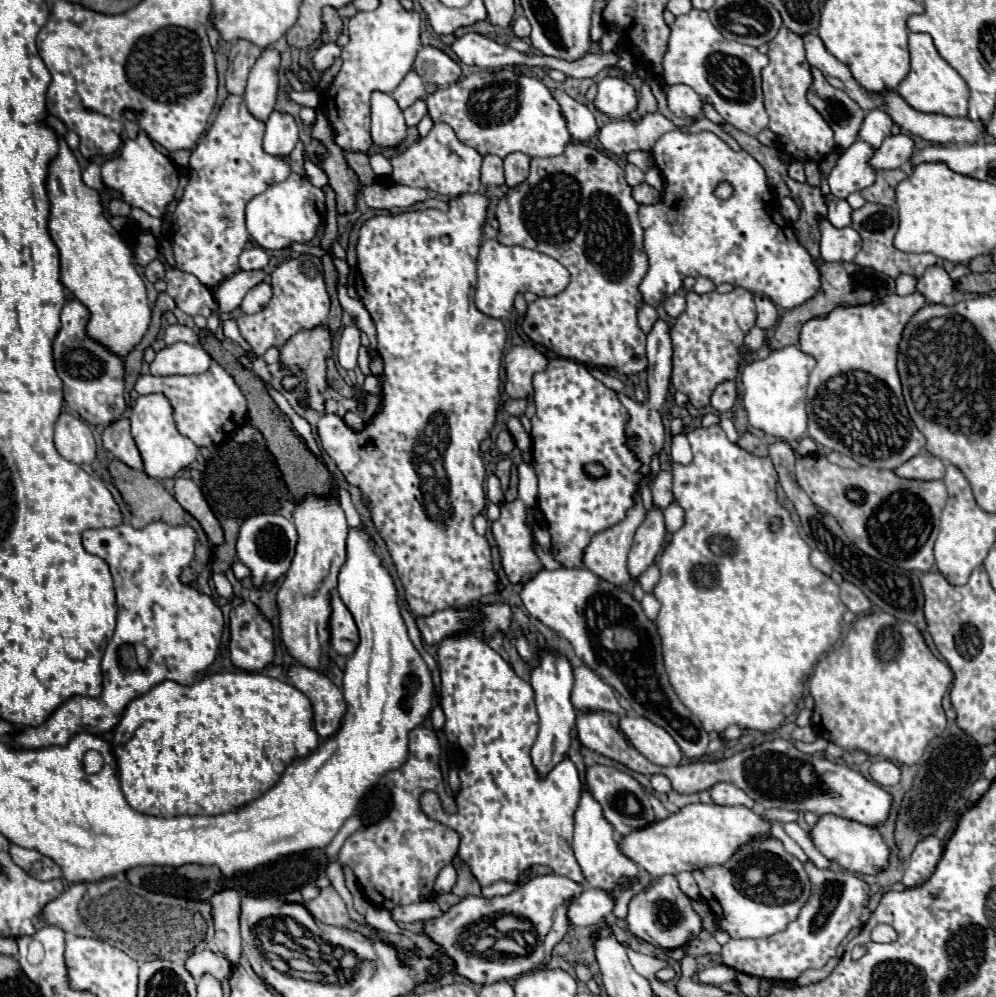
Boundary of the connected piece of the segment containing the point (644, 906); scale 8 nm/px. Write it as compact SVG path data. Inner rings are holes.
M664 875L664 877L668 877L668 881L656 879L644 891L632 897L632 901L628 903L626 921L628 921L630 931L638 939L664 947L664 949L674 949L694 939L702 931L702 925L700 925L700 917L694 913L690 905L690 899L680 891L676 877L674 875Z

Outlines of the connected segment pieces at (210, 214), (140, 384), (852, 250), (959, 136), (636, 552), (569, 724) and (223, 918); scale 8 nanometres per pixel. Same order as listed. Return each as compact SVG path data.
M228 95L222 103L216 119L212 121L206 135L198 141L190 157L190 179L172 215L172 251L176 267L180 271L196 275L204 285L214 287L238 271L238 257L248 243L246 231L246 203L264 193L270 185L284 181L290 175L290 165L284 159L276 159L262 149L264 123L254 119L242 97Z
M214 361L206 373L188 375L188 377L160 377L156 383L154 375L140 375L134 389L140 395L146 393L164 393L174 407L174 421L182 435L190 437L198 447L208 447L220 443L234 429L244 423L246 417L246 399L236 387L234 379Z
M818 217L820 225L820 255L824 261L854 261L862 247L860 233L852 227L834 227L826 217Z
M896 91L882 93L884 111L890 119L912 135L940 145L976 143L980 139L978 127L968 117L948 117L940 113L922 113L912 109Z
M652 507L644 523L638 527L628 555L628 573L634 581L638 581L640 575L654 563L658 551L662 549L664 537L666 537L666 527L662 511L658 507Z
M540 653L540 665L536 669L532 669L530 675L530 685L534 687L536 693L536 709L540 715L540 731L536 737L536 743L532 747L532 763L538 771L540 777L546 777L560 761L564 761L568 757L570 751L570 731L574 727L574 719L576 719L576 711L570 703L570 691L572 691L572 667L564 657L556 657L552 653Z
M222 889L220 893L214 893L212 899L212 917L214 917L214 929L216 929L216 945L218 949L232 961L238 963L240 959L240 895L234 889Z

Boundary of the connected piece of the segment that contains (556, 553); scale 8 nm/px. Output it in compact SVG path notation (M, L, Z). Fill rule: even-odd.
M552 359L544 371L540 371L540 373L534 375L534 381L532 381L532 383L534 383L534 405L536 405L536 413L534 413L532 419L530 419L530 421L532 421L532 431L530 431L530 437L532 437L532 467L534 467L536 475L538 475L538 509L542 511L544 521L546 521L546 525L548 525L548 533L550 533L550 555L552 555L562 567L566 567L566 569L584 567L582 557L584 557L584 551L586 551L588 543L592 541L592 537L598 535L600 531L606 531L608 527L620 523L622 519L626 519L628 509L632 509L634 503L636 503L636 501L634 501L634 495L638 493L638 487L640 487L640 481L642 481L642 473L640 473L642 461L640 461L640 457L628 447L626 425L628 425L628 421L630 421L630 415L628 415L628 411L622 407L622 403L616 399L616 393L614 393L612 389L608 389L602 381L598 381L598 379L588 371L586 365L576 363L576 361L572 361L572 359ZM590 463L602 465L602 467L606 469L606 475L604 475L604 477L590 477L590 475L586 473L586 469L584 469L584 467L590 465Z

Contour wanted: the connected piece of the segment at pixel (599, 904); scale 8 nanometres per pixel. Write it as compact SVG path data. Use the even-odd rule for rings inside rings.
M586 887L578 897L574 897L568 905L568 921L570 925L596 925L604 917L608 917L614 909L612 897L606 891Z

